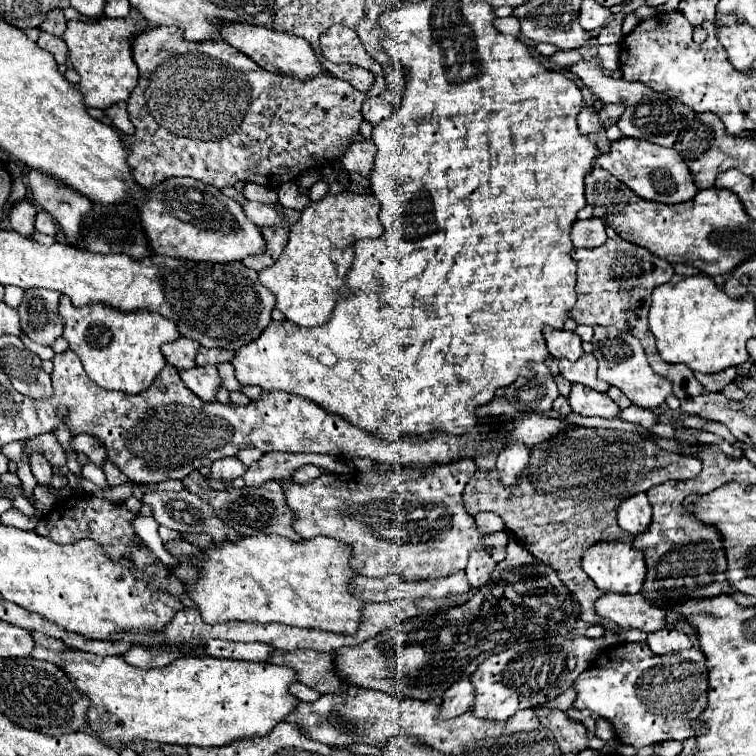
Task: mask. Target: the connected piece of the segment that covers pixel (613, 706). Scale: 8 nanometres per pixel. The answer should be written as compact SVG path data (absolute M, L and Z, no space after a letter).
M621 643L605 649L595 663L577 679L575 683L577 699L573 703L575 709L589 709L599 717L605 717L615 727L615 733L619 735L621 743L629 743L635 749L643 745L655 745L667 739L683 741L695 735L693 721L699 719L699 715L707 707L707 665L705 655L699 649L687 649L667 655L653 655L649 651L647 643Z

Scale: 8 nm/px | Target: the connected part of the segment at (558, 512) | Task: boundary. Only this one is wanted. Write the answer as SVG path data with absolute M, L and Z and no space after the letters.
M571 427L567 433L549 439L547 443L531 449L531 459L523 477L519 479L517 489L505 489L499 483L497 471L477 471L463 491L463 503L469 515L479 511L493 511L501 515L505 527L531 551L539 561L551 565L559 573L571 573L581 567L581 555L585 549L593 547L599 541L633 541L633 535L619 529L617 525L617 507L619 503L635 493L647 491L653 485L671 481L671 479L693 479L701 471L701 461L693 455L669 453L657 447L651 439L613 429L587 429Z

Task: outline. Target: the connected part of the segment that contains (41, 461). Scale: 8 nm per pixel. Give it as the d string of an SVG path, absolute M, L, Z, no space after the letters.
M33 453L29 459L29 465L31 465L31 471L33 471L37 483L49 487L51 479L53 479L53 471L51 471L51 465L47 463L47 459L41 453Z

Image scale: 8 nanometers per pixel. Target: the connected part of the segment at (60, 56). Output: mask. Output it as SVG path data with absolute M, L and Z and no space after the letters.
M41 31L37 45L39 45L41 49L53 53L53 57L55 57L55 61L57 61L59 65L65 63L65 57L67 57L67 45L65 45L63 39L59 39L59 37L55 37L55 35L49 35L49 33Z

